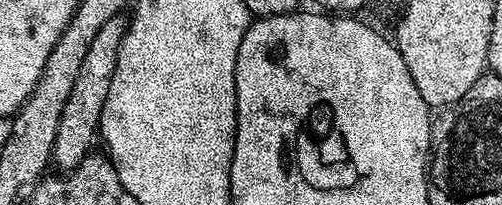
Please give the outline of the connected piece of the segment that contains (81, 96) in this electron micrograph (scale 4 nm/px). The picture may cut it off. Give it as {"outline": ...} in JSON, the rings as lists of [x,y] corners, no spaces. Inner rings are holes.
{"outline":[[[119,16],[108,20],[104,28],[92,40],[88,53],[84,56],[80,72],[76,75],[76,85],[68,95],[68,104],[64,104],[64,112],[60,112],[60,124],[56,128],[54,141],[53,165],[59,166],[59,171],[75,170],[86,158],[86,155],[95,149],[94,141],[100,138],[98,125],[100,116],[104,112],[104,100],[108,100],[108,88],[112,85],[112,72],[116,72],[116,60],[120,52],[120,44],[126,35],[128,25],[125,17]]]}

